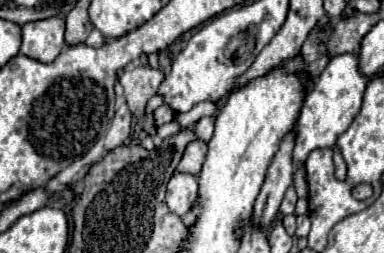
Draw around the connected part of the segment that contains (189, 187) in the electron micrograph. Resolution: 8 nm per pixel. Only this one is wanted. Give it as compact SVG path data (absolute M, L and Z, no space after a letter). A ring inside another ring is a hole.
M176 172L168 182L166 204L174 214L186 216L196 206L196 176Z

